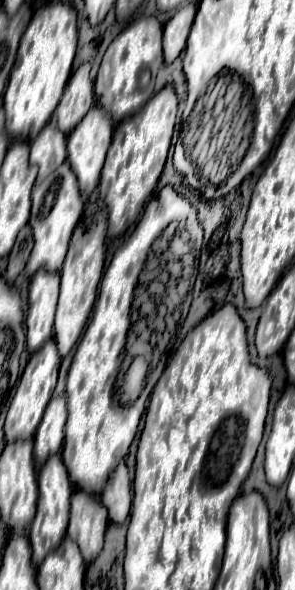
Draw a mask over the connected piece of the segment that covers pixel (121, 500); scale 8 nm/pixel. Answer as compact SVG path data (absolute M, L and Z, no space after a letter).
M125 463L113 471L113 479L109 479L109 487L105 487L105 495L101 495L103 505L109 511L109 519L115 525L123 525L131 515L133 503L133 489L131 489L131 475Z

